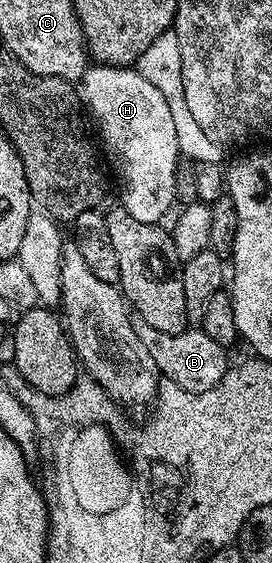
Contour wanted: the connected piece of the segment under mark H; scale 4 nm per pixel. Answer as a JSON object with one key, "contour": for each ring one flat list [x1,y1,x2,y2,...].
{"contour":[[94,64,81,76,79,96,88,116,90,113,97,120,106,147,121,164,125,186,119,189,120,208,143,223,158,224,160,217,175,205,175,171,181,152,163,91,143,79,136,68]]}

